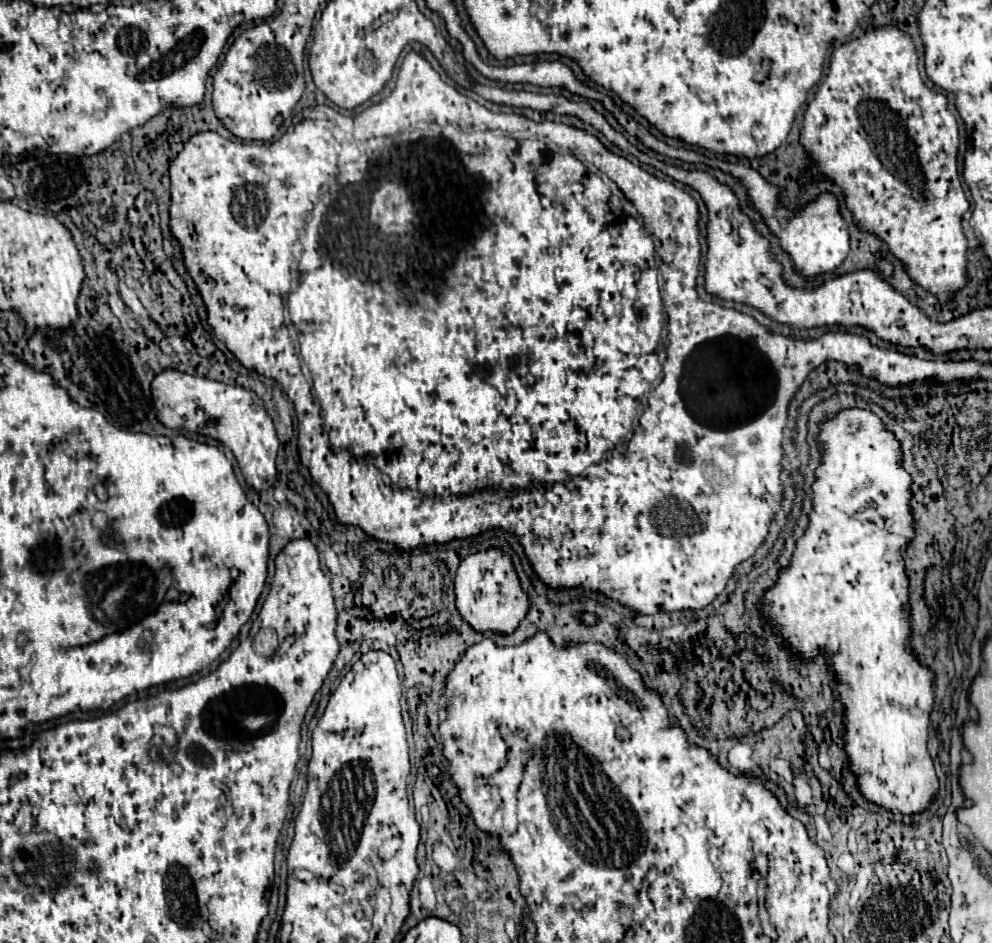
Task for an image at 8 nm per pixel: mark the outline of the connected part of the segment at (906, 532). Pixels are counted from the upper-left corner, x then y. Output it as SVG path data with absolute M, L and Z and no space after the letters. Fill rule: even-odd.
M844 410L840 412L834 420L826 422L820 430L820 442L824 448L824 460L822 466L816 470L816 482L812 486L814 490L814 504L812 504L812 514L810 514L810 524L808 530L804 534L804 538L798 542L796 552L792 556L790 568L780 572L778 584L764 594L762 602L766 606L768 616L772 618L772 622L776 624L776 634L782 636L792 650L800 652L804 658L814 658L818 654L824 654L826 658L830 658L830 666L836 674L838 680L838 698L840 702L844 702L846 706L846 750L848 750L848 760L852 762L852 770L856 770L858 774L858 788L862 790L862 794L870 800L876 802L892 812L900 812L900 814L916 814L922 812L930 800L934 798L936 790L938 790L938 778L934 772L934 764L932 758L926 752L926 730L928 730L928 716L932 710L932 672L926 666L920 666L914 656L910 654L910 650L906 650L906 638L908 638L908 578L904 574L904 560L902 560L902 548L906 546L906 542L912 538L914 530L912 530L912 514L910 514L910 476L908 472L902 468L900 464L900 444L894 440L894 436L890 432L884 430L882 422L878 416L874 416L868 410Z

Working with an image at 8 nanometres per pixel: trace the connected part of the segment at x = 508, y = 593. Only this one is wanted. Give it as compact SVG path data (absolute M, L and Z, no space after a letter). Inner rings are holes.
M500 548L480 550L466 556L454 578L456 606L462 618L478 632L512 632L530 610L530 596L520 586L520 578L514 570L512 558Z

